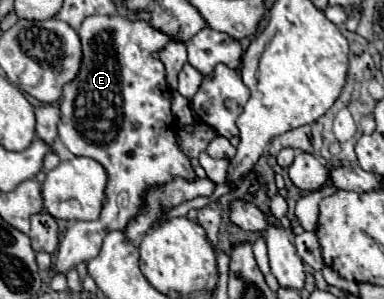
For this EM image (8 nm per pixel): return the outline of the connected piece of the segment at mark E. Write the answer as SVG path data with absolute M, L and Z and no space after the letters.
M89 16L77 32L83 44L83 64L77 80L65 84L59 140L71 154L93 158L107 170L107 202L97 220L73 222L67 228L53 264L57 272L67 272L79 262L95 258L103 238L113 230L123 230L139 212L143 192L149 186L165 184L175 176L195 176L189 158L177 144L165 66L155 58L155 52L169 42L169 36L151 28L149 22L129 22L123 16Z

